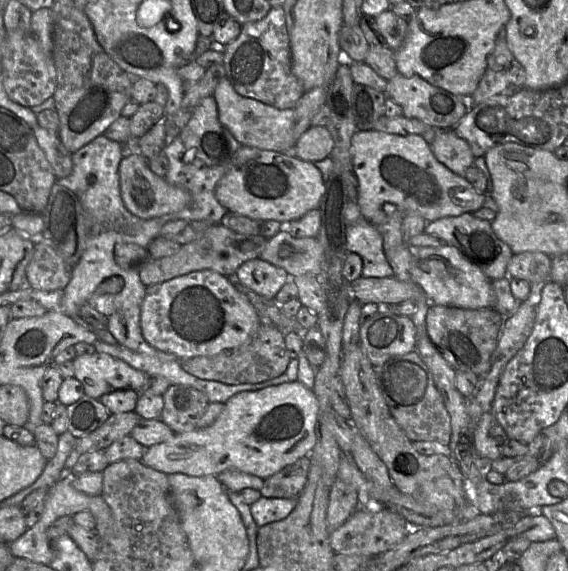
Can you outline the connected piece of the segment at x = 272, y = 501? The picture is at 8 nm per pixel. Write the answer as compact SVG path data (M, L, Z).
M260 497L250 505L251 515L258 527L287 518L296 508L298 498Z

